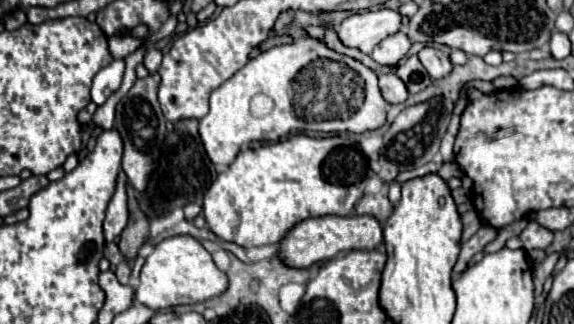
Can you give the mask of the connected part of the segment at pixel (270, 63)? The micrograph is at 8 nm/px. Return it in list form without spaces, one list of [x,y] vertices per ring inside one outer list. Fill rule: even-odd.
[[[300,38],[292,44],[276,46],[258,54],[256,58],[250,58],[244,68],[240,68],[232,78],[222,82],[210,94],[210,112],[200,120],[200,140],[212,164],[230,166],[236,154],[240,152],[240,146],[252,140],[276,142],[296,132],[336,134],[336,132],[350,130],[360,134],[366,130],[380,128],[384,124],[384,106],[386,102],[378,88],[378,76],[370,68],[366,68],[354,58],[342,56],[326,48],[316,38]],[[256,94],[266,94],[272,100],[272,110],[266,116],[254,116],[250,112],[250,102]]]

